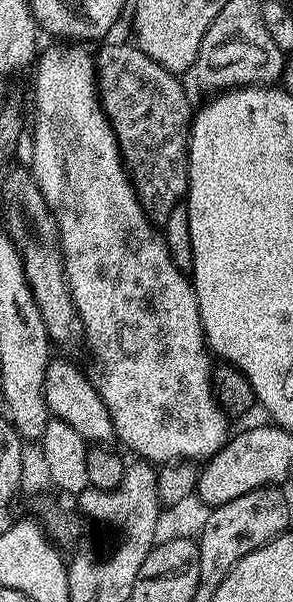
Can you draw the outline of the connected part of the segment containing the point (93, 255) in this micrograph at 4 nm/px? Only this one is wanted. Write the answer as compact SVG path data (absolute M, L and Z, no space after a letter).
M53 44L50 50L42 49L36 59L37 71L33 74L33 147L29 150L27 169L32 174L47 208L57 221L57 240L61 243L61 259L65 261L65 279L69 281L69 291L77 314L81 318L84 345L89 345L101 375L95 378L97 393L103 404L109 409L113 421L113 432L116 441L126 442L134 450L138 459L154 464L184 462L186 460L208 460L221 451L230 437L230 419L224 410L217 405L213 397L213 380L211 377L211 351L205 340L205 329L199 316L199 304L193 291L193 283L187 277L186 271L179 269L173 262L171 252L165 243L165 235L151 221L137 196L125 160L121 157L121 149L113 126L109 122L105 110L101 107L101 95L97 92L97 68L92 53L80 50L77 44Z

